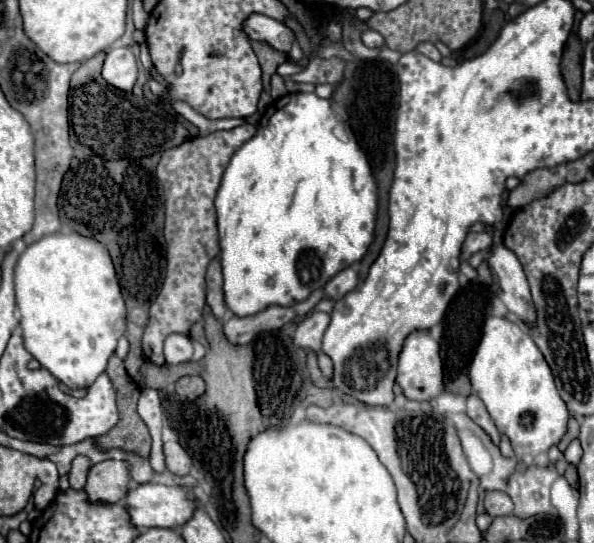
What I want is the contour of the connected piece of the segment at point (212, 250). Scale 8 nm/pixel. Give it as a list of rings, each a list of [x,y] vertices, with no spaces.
[[[243,123],[241,127],[235,127],[231,131],[215,131],[205,137],[193,137],[187,139],[183,145],[173,147],[165,151],[157,165],[157,179],[163,185],[163,197],[165,197],[165,239],[167,239],[167,275],[161,293],[157,295],[153,307],[151,307],[151,317],[149,325],[143,335],[143,353],[145,359],[163,365],[163,341],[171,333],[181,333],[189,335],[189,329],[193,323],[201,321],[203,307],[205,307],[205,271],[209,261],[219,253],[219,235],[217,235],[217,215],[215,215],[215,193],[219,189],[223,171],[233,157],[233,153],[251,137],[255,135],[255,125]]]

